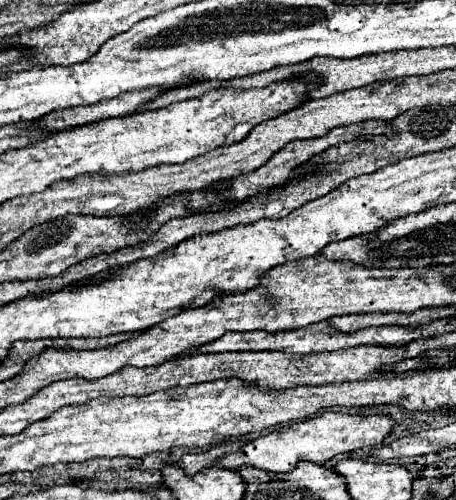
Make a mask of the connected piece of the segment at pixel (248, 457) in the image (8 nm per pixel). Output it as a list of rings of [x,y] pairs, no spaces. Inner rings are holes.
[[[326,411],[320,417],[288,423],[280,427],[278,431],[272,431],[264,437],[258,437],[250,443],[246,443],[238,453],[224,455],[218,459],[218,465],[224,469],[238,469],[240,465],[250,465],[264,471],[284,473],[296,467],[298,461],[312,461],[324,465],[328,459],[340,455],[340,453],[352,453],[364,447],[376,447],[382,445],[386,435],[392,431],[396,421],[388,415],[346,415],[346,413],[332,413]]]

